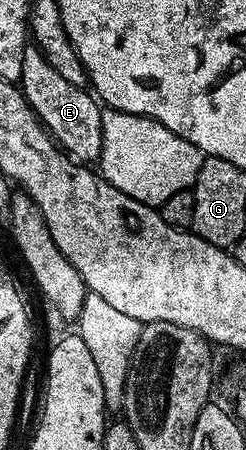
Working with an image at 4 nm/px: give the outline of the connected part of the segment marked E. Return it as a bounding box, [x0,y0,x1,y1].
[20,45,102,165]

